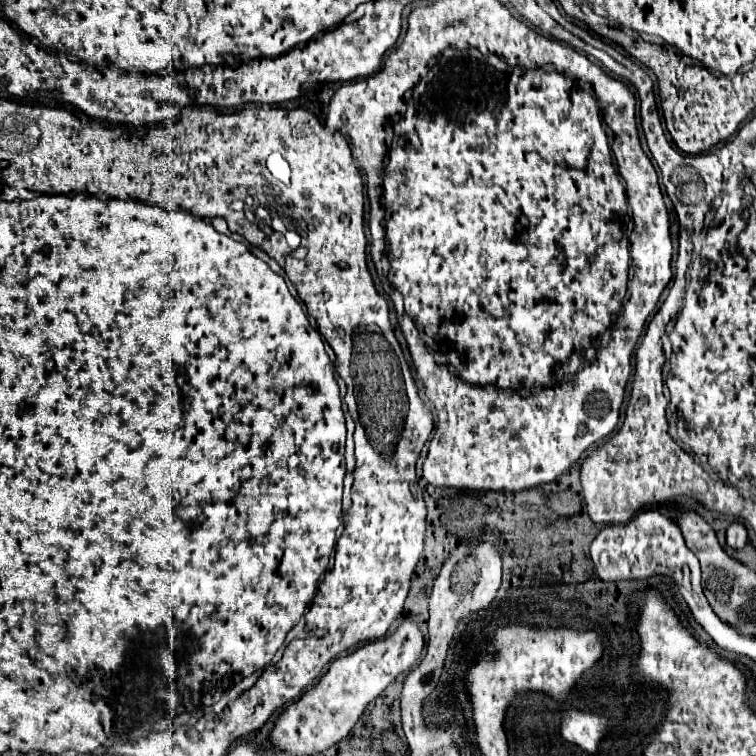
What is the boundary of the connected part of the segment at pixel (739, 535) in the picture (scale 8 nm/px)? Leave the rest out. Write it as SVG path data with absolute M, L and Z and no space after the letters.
M733 522L729 528L727 528L727 544L731 548L743 548L747 542L747 530L741 522Z

